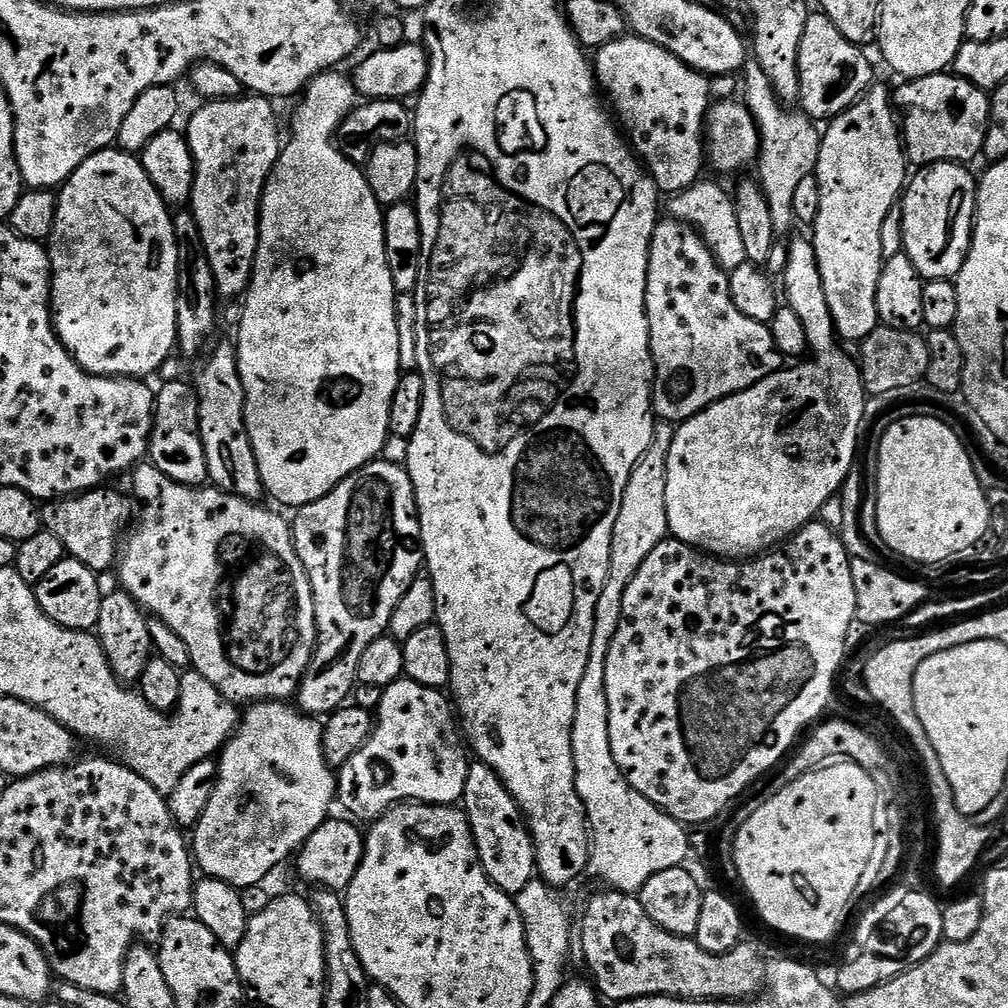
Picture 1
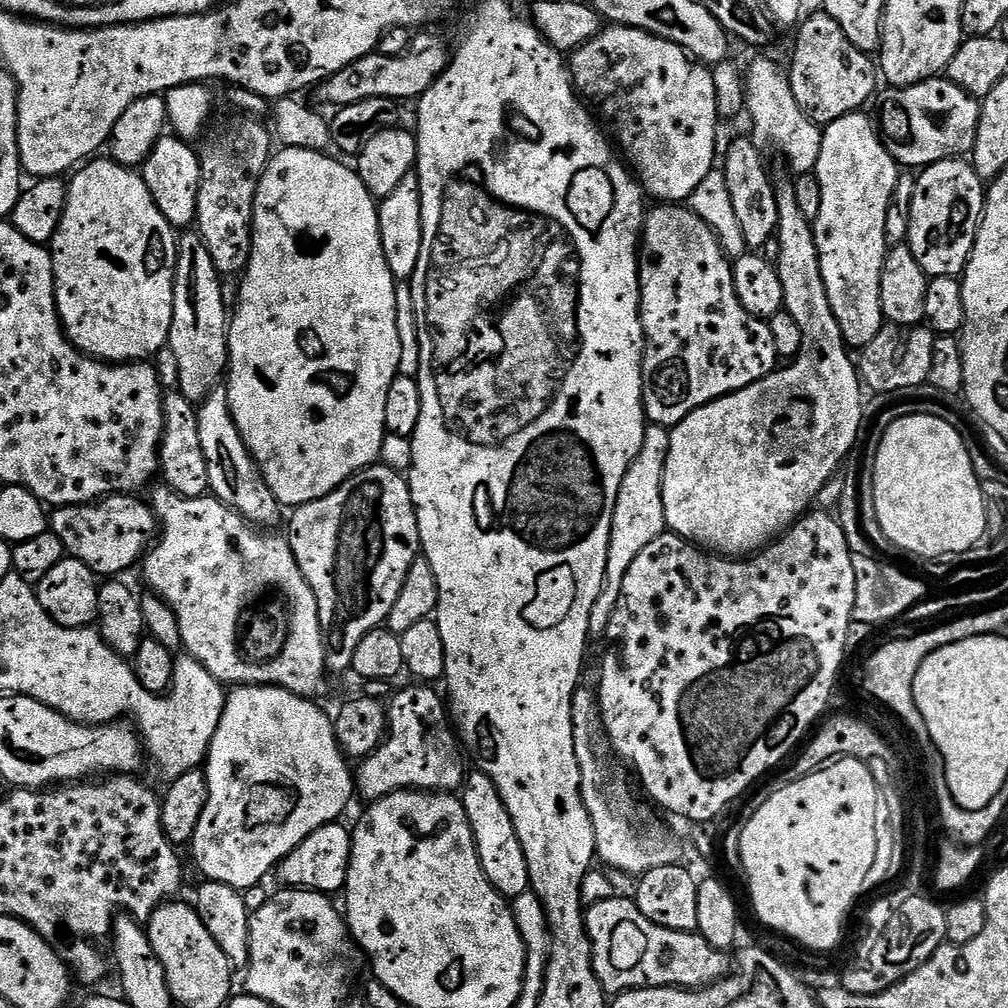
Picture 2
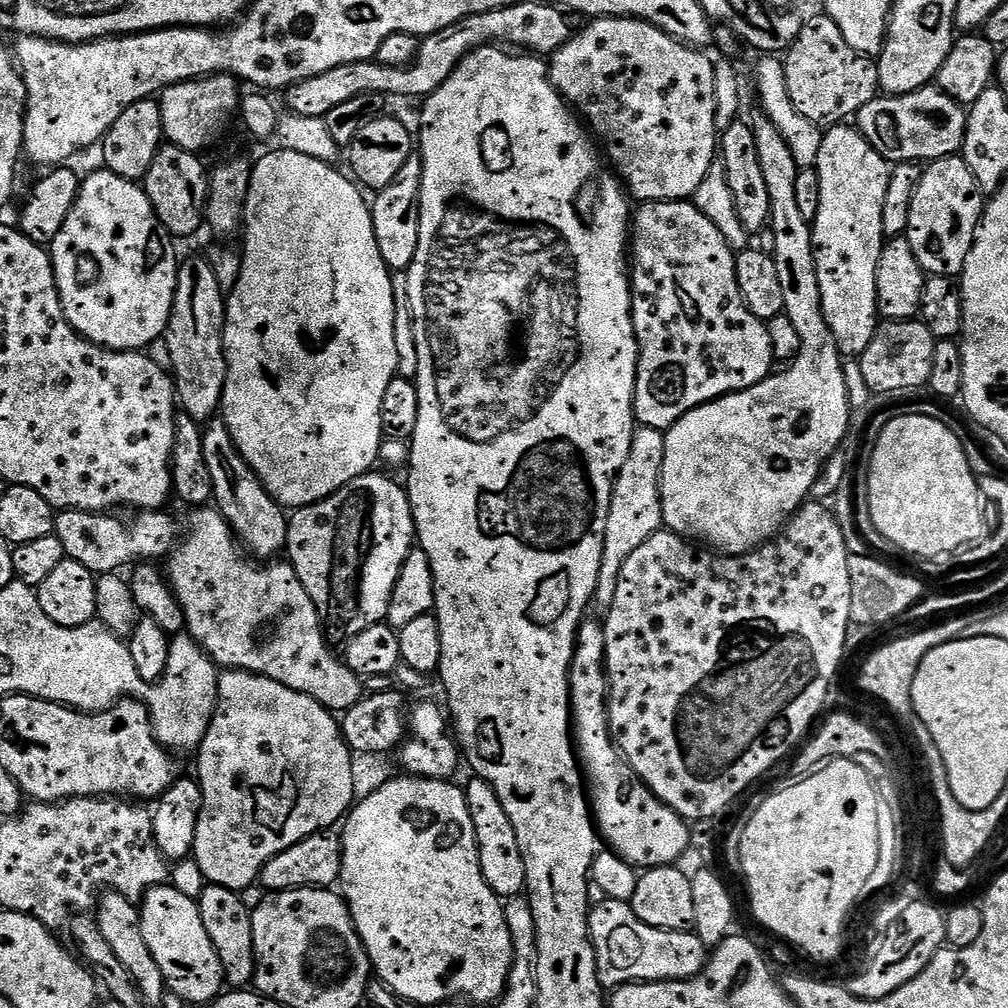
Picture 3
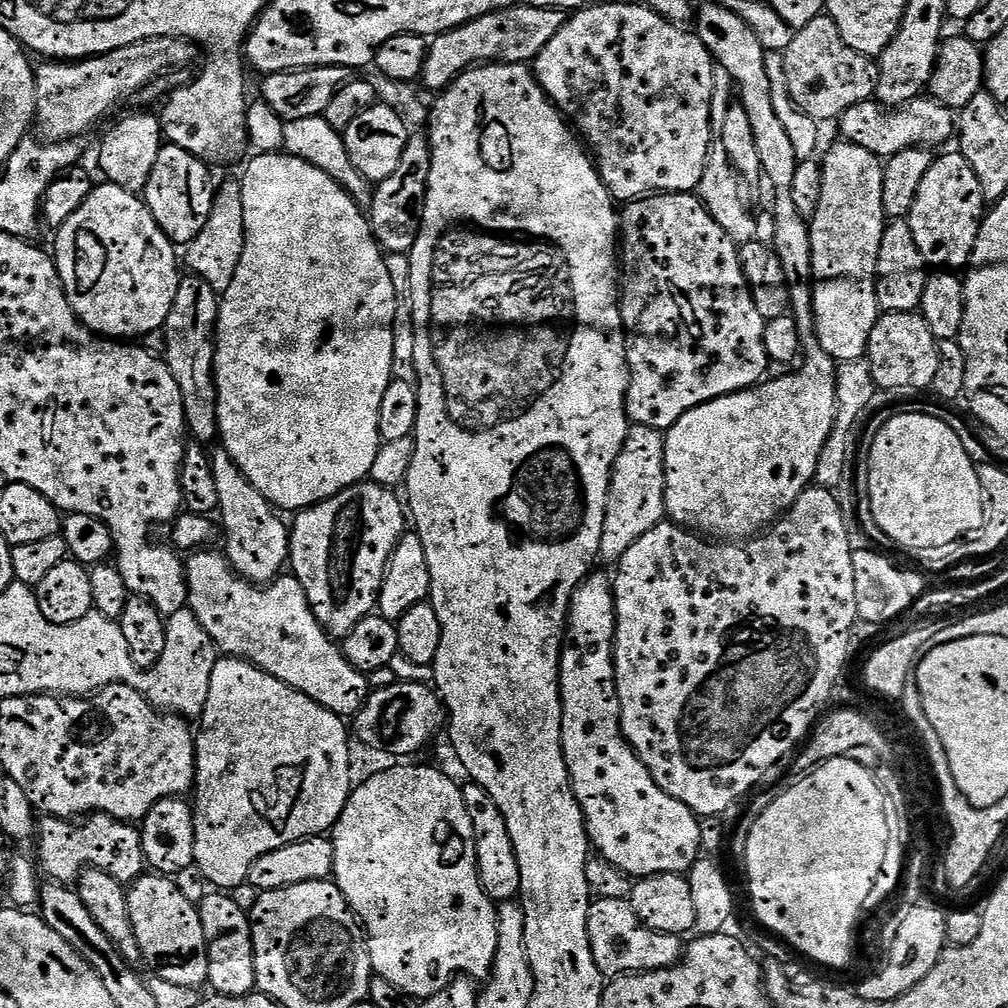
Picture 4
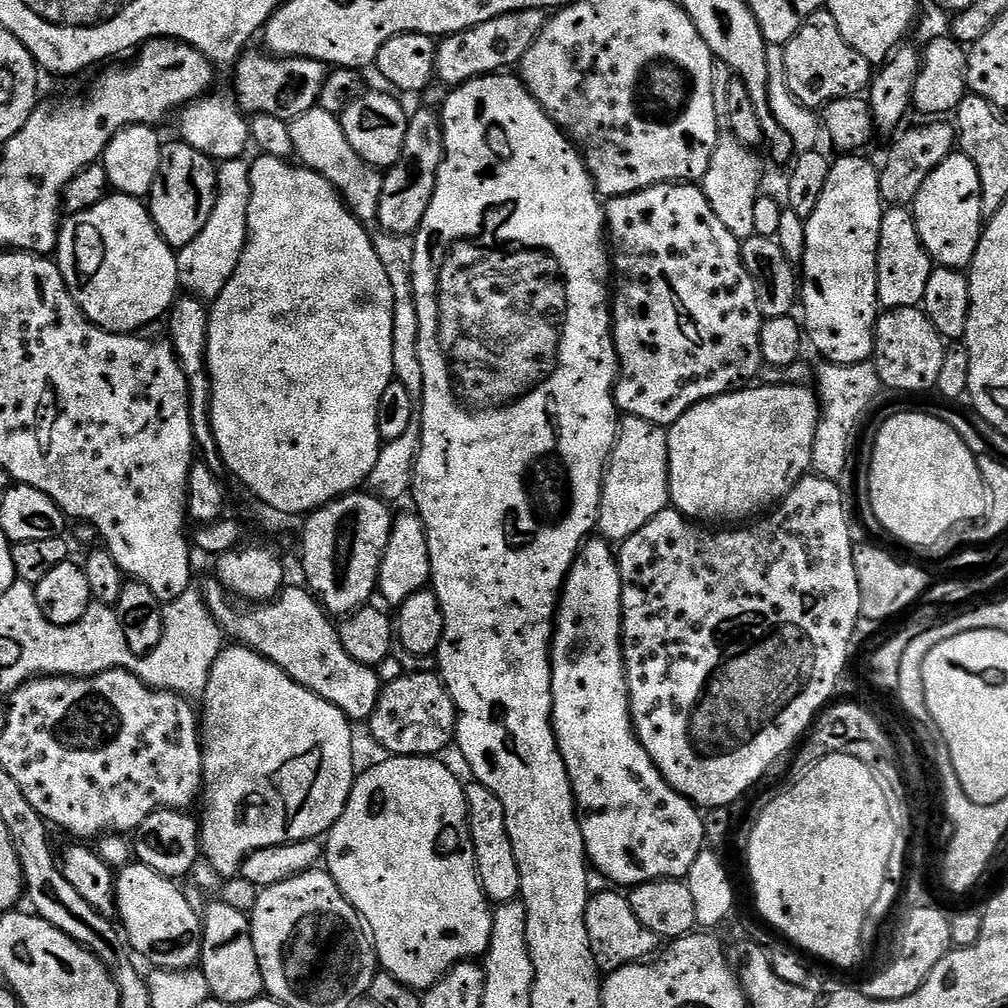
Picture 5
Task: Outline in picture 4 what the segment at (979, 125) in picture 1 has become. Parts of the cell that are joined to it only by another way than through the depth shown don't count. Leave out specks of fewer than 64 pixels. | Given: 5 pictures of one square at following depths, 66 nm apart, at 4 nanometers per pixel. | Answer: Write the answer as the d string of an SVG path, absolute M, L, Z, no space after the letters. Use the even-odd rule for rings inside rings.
M917 98L900 108L886 108L875 99L870 99L850 106L850 110L840 116L838 127L847 143L862 146L862 150L870 150L870 154L887 158L902 150L946 143L951 136L953 139L958 120L953 109L931 98Z

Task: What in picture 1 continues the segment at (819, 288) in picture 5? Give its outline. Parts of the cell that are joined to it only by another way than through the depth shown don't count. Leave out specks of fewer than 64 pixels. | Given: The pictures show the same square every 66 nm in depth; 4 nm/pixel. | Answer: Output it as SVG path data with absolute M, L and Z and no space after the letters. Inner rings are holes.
M880 82L873 83L854 106L850 106L825 128L828 129L823 129L820 137L820 153L814 173L822 190L822 206L816 223L811 225L810 239L816 251L826 302L836 323L839 339L862 342L878 327L876 295L878 278L886 259L882 250L882 222L886 222L890 210L897 207L905 191L910 179L910 161L904 150L902 128L894 111L893 93L887 92Z

